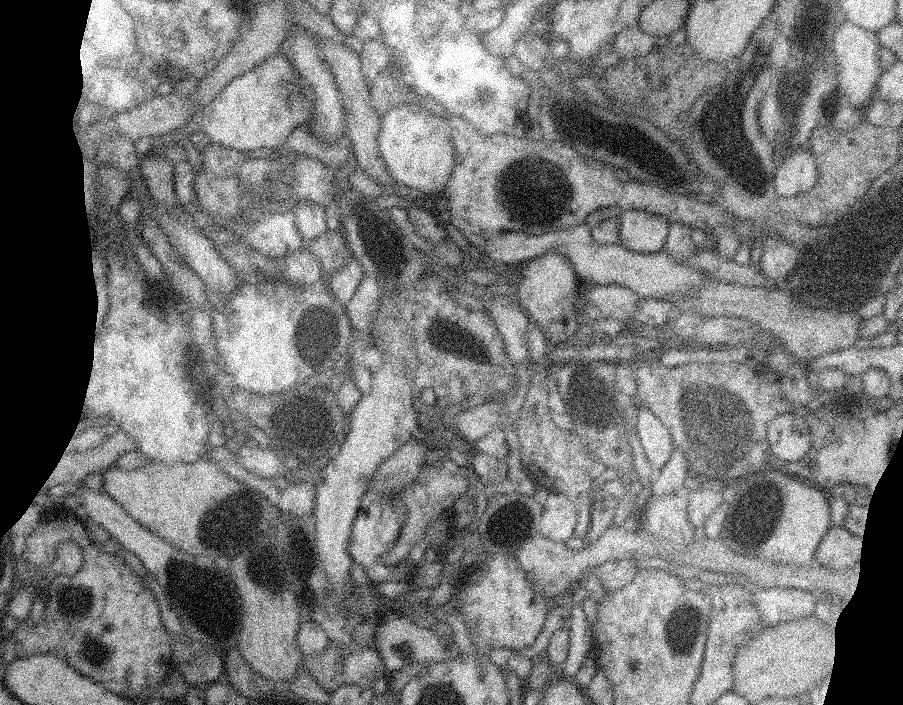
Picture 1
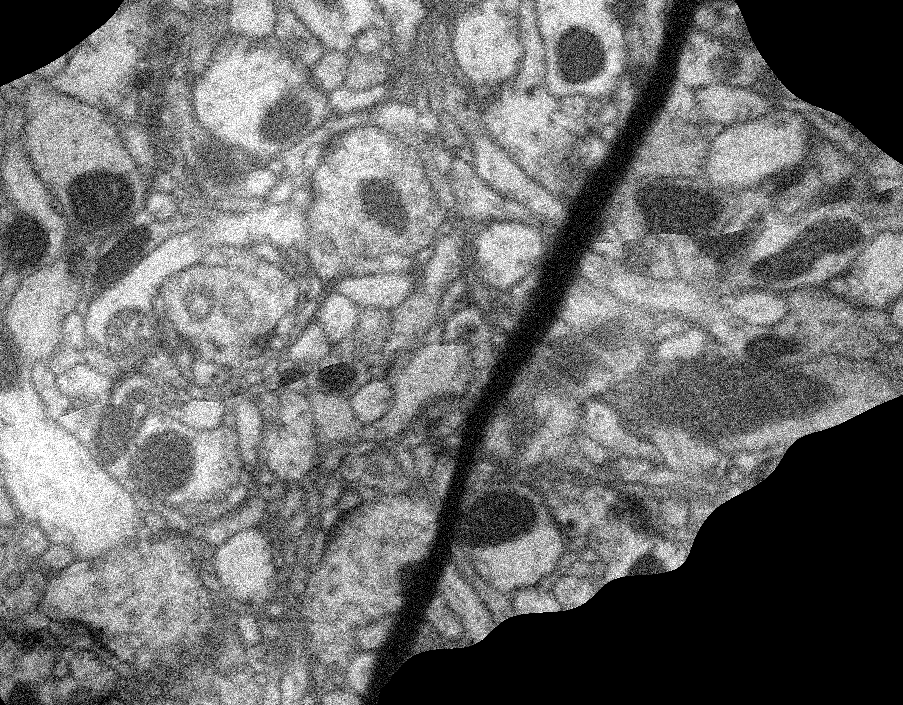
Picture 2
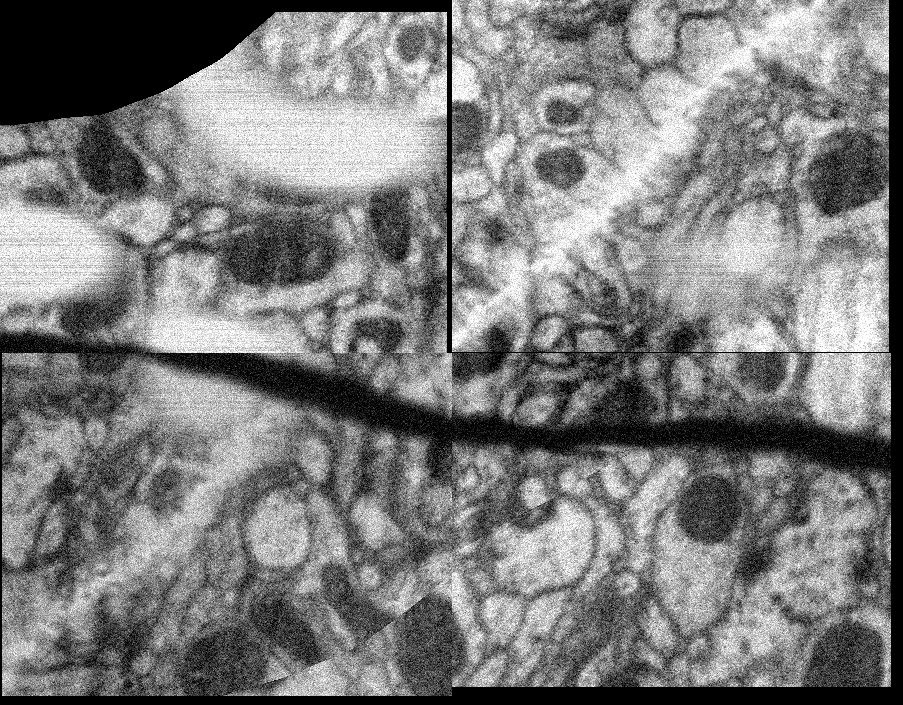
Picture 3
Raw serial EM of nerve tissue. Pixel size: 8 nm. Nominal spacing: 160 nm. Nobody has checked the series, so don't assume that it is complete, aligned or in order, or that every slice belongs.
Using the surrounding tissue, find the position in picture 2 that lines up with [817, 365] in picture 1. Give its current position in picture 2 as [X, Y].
[641, 451]

